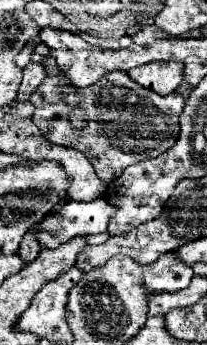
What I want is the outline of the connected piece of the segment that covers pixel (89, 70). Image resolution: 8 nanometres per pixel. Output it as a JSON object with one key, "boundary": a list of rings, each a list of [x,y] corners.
{"boundary":[[[45,27],[39,31],[39,39],[49,45],[51,49],[51,55],[57,59],[57,63],[61,65],[61,69],[67,73],[67,77],[77,85],[77,87],[89,87],[93,83],[97,83],[99,79],[105,77],[105,73],[113,71],[113,69],[119,69],[119,71],[129,71],[137,65],[143,65],[145,63],[153,61],[163,61],[161,59],[161,42],[167,42],[167,40],[158,40],[151,45],[142,46],[132,43],[130,47],[119,48],[117,50],[101,49],[85,43],[81,37],[69,33],[69,31],[57,31],[57,29],[51,29],[51,27]]]}

